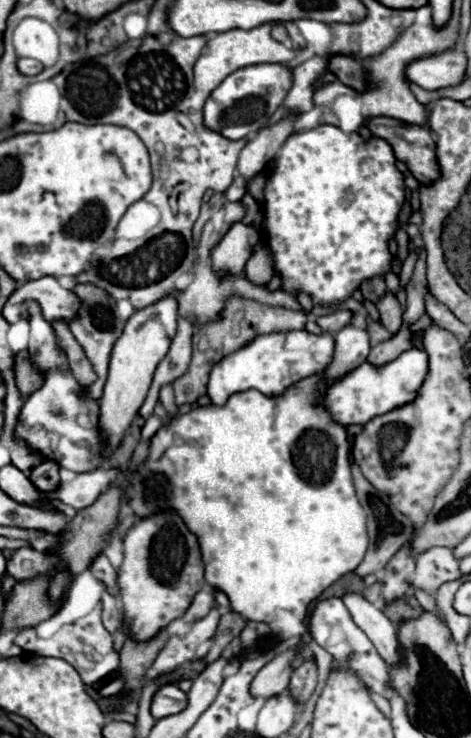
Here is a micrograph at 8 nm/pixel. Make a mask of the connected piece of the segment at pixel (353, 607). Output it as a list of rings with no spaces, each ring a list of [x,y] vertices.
[[[360,593],[344,595],[344,605],[348,607],[354,623],[368,635],[376,645],[376,651],[388,665],[400,661],[400,645],[396,645],[396,627],[390,619],[372,603],[368,603]]]

